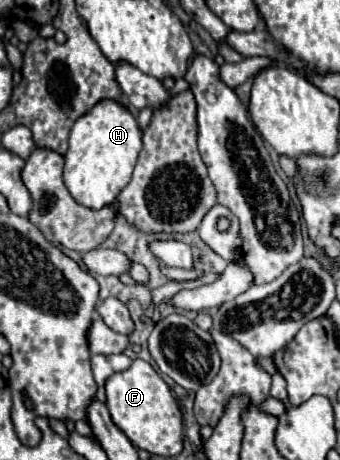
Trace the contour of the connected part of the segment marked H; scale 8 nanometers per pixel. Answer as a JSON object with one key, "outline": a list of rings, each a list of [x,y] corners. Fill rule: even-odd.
{"outline":[[[99,100],[89,112],[85,112],[71,128],[69,150],[65,152],[63,180],[71,196],[87,208],[103,208],[117,198],[117,192],[131,180],[139,150],[141,128],[135,114],[121,102]]]}

